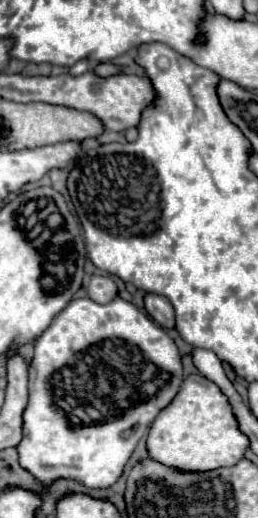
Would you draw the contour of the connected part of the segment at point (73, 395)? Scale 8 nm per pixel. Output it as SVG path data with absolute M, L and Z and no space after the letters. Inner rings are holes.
M88 297L72 299L34 343L34 357L28 369L28 405L22 415L22 441L16 447L18 463L46 487L56 479L72 479L88 489L108 489L118 481L136 443L148 433L156 415L176 397L180 385L182 363L178 347L136 305L120 297L106 305L98 305Z

